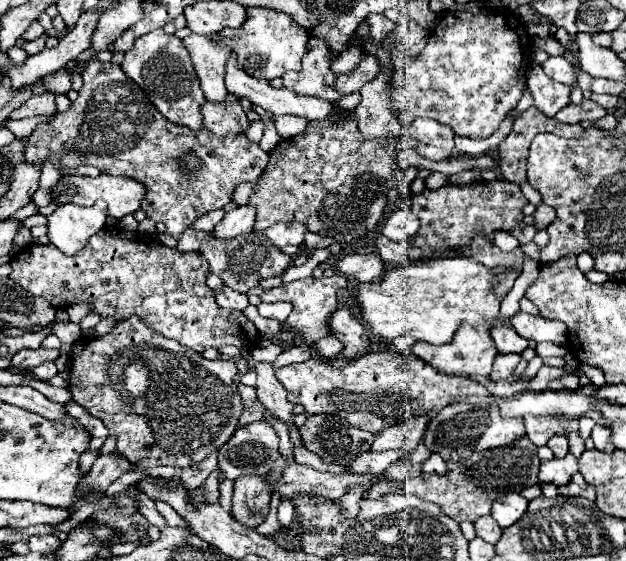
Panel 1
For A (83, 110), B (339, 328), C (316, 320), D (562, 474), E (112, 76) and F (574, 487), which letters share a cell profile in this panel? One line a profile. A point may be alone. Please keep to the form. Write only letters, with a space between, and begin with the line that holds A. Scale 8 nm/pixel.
A E
B
C
D
F

